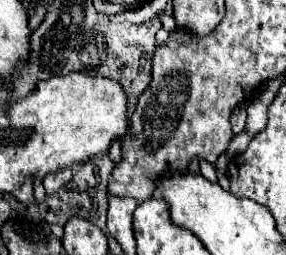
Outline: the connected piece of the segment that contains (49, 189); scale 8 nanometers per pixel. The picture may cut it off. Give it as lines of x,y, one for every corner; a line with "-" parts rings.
62,170
62,172
54,172
50,176
44,178
44,190
46,190
46,196
52,196
54,192
58,192
68,180
72,178
72,172
70,170

